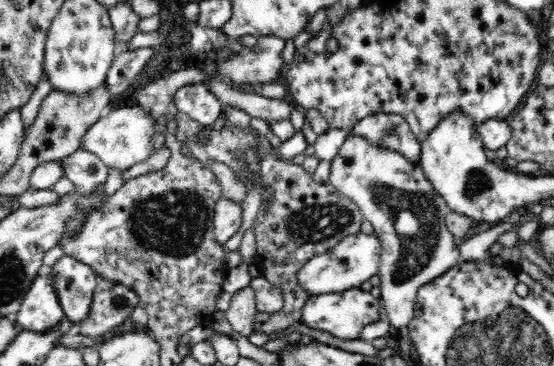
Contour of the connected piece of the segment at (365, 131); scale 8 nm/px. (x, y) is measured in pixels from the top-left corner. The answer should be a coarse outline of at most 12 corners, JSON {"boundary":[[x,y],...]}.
{"boundary":[[402,115],[364,117],[352,134],[419,163],[421,141]]}

